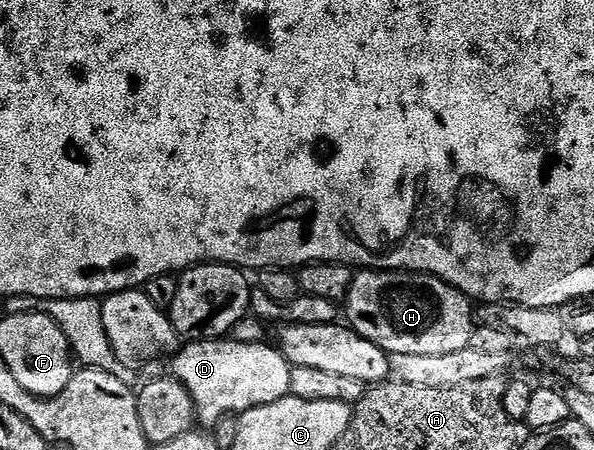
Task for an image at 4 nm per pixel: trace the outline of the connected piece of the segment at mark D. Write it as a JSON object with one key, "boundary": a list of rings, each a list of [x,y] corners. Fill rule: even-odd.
{"boundary":[[[233,339],[191,341],[169,358],[169,372],[192,395],[194,416],[202,427],[217,425],[222,417],[241,415],[290,396],[291,364],[273,344],[240,343]]]}

